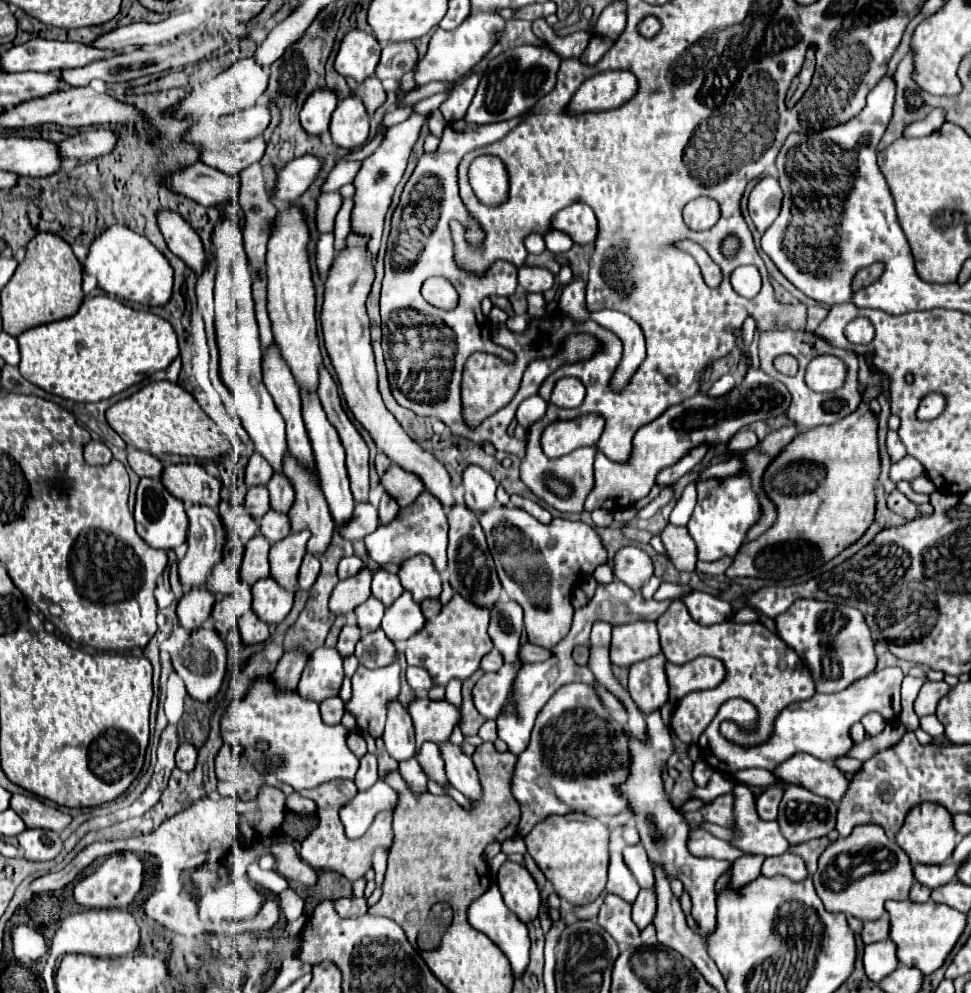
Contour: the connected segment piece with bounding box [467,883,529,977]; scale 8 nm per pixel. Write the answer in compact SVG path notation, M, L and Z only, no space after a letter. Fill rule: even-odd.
M493 883L489 887L489 891L485 891L479 899L471 901L469 909L467 909L467 919L471 923L471 927L475 927L477 931L485 933L505 955L507 959L511 961L511 967L513 967L513 975L519 977L527 963L529 963L529 935L527 935L527 925L515 915L509 911L509 907L505 905L503 897L501 897L501 891L497 887L497 883Z

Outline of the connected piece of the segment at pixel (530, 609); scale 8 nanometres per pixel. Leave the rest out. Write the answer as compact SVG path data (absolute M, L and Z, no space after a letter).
M499 503L479 515L479 523L487 535L505 593L525 611L529 641L553 649L571 629L571 591L599 565L607 563L607 549L601 537L581 521L553 519L549 525L543 525L527 511Z

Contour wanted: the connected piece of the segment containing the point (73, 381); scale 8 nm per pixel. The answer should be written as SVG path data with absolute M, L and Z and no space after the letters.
M107 295L85 299L73 317L37 325L35 329L23 331L17 337L17 343L21 353L19 371L27 381L31 381L33 385L41 387L47 393L81 403L109 399L111 395L125 391L127 387L139 383L141 379L153 375L155 371L169 367L171 361L179 355L177 333L173 331L169 321L149 311L131 309L129 305L123 305L121 301L111 299Z

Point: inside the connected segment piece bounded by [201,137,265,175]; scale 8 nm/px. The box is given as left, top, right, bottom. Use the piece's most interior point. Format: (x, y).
(232, 159)

